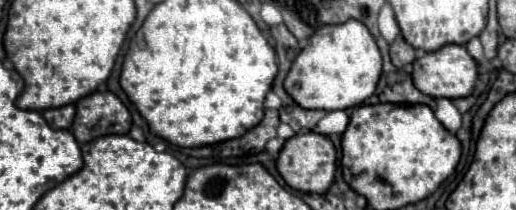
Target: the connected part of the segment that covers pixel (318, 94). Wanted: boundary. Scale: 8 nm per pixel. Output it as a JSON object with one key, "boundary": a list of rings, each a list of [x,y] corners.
{"boundary":[[[347,20],[343,24],[323,26],[309,38],[309,44],[293,60],[293,66],[285,78],[285,90],[299,106],[309,110],[327,110],[327,112],[347,110],[361,104],[375,92],[379,76],[381,76],[381,54],[373,36],[369,34],[367,26],[361,24],[359,20]]]}

